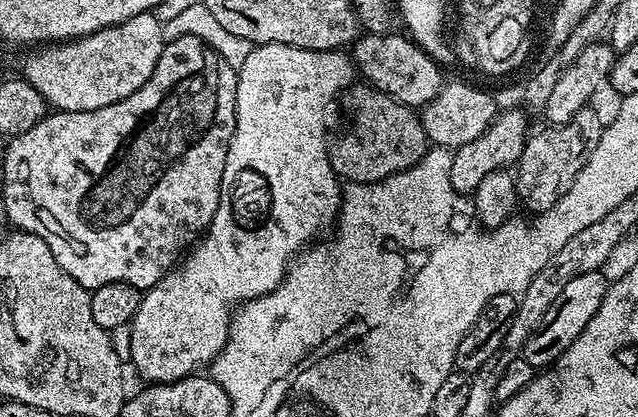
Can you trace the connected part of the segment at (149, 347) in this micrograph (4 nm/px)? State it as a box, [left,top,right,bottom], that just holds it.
[130,42,354,383]

